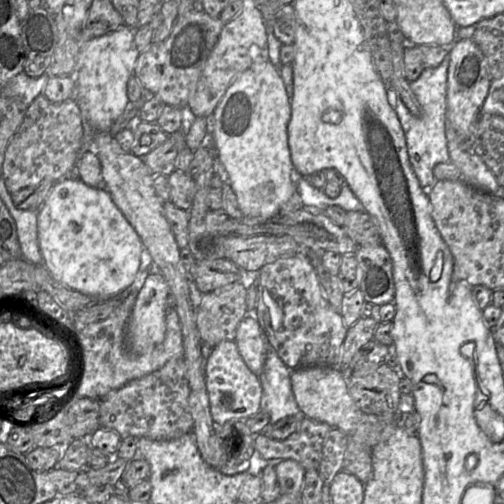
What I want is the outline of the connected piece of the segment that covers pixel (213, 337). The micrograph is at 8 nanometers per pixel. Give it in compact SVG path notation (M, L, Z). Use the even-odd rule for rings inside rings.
M238 281L204 293L197 308L197 328L203 343L214 348L223 340L233 341L241 320L247 315L246 288Z

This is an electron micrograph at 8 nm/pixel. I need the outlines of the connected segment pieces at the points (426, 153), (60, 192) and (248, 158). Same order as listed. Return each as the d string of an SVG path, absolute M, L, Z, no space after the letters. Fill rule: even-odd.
M447 54L439 66L426 67L417 80L410 82L410 88L422 106L421 116L411 114L399 94L396 93L394 110L405 133L410 163L423 188L432 187L437 181L434 177L434 167L439 163L450 161L445 130L449 64L450 58Z
M77 177L59 180L37 212L37 226L43 265L62 285L105 301L135 281L143 244L106 189L90 187Z
M269 58L238 74L213 112L216 157L245 217L270 220L297 190L288 145L291 103L278 67Z

